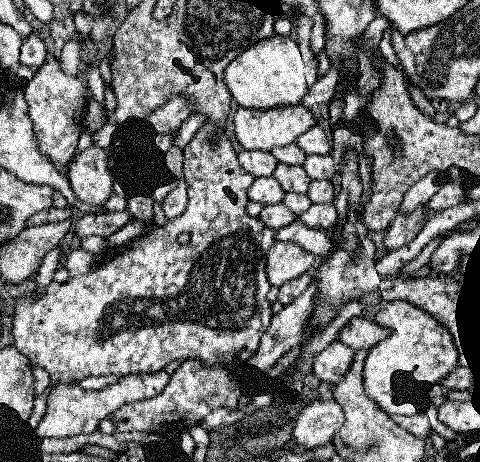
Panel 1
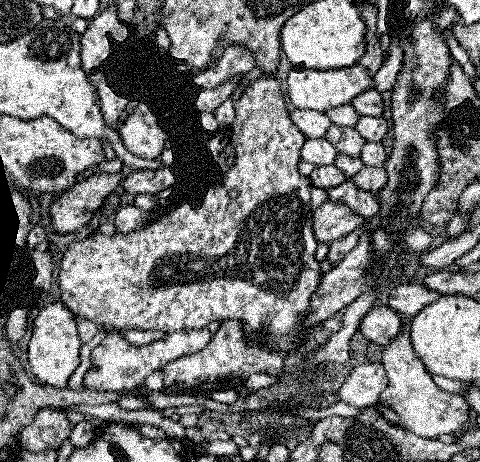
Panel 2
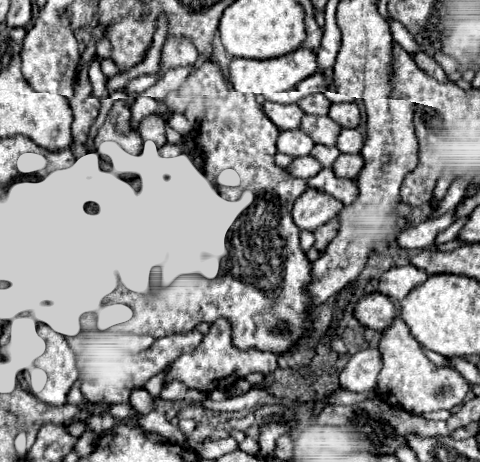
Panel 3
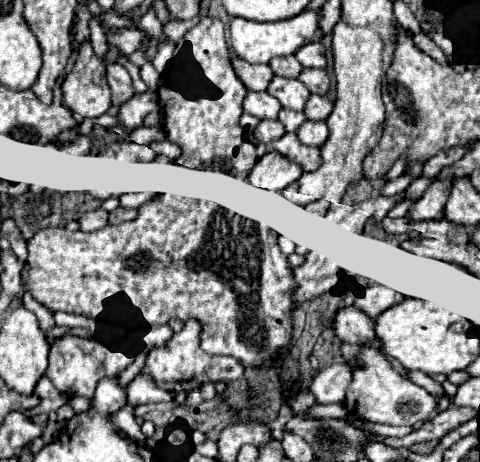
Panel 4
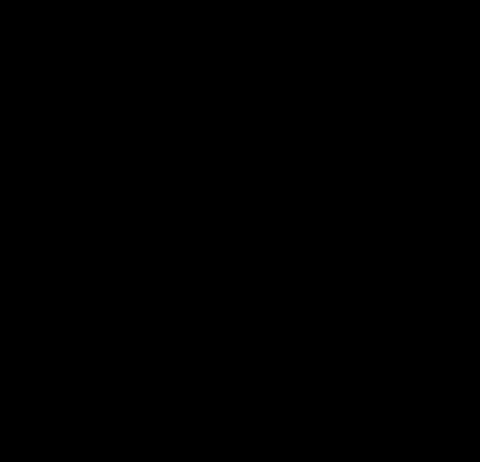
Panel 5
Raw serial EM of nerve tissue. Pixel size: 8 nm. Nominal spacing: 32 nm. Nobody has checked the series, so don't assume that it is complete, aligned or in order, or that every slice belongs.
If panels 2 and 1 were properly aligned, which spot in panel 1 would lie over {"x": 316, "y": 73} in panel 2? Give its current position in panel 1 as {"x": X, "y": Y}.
{"x": 264, "y": 113}

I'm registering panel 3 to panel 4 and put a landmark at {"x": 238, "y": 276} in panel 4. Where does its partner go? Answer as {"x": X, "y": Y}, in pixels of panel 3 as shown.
{"x": 262, "y": 275}

